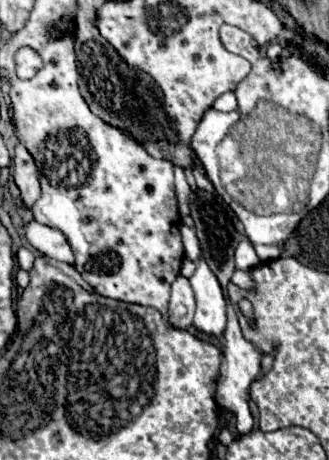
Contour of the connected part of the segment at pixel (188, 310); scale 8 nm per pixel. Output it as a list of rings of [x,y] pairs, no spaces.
[[[178,275],[170,287],[168,319],[174,327],[186,329],[194,317],[194,293],[186,277]]]

